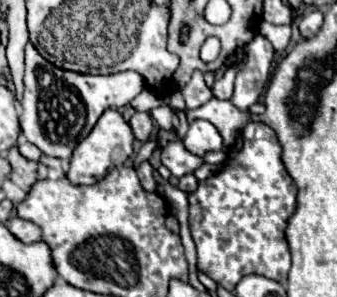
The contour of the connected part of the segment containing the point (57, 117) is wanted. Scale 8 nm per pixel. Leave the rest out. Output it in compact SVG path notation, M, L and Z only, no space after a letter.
M29 41L25 47L25 93L21 101L21 131L41 153L69 159L73 149L91 133L97 119L107 109L129 105L145 89L143 77L135 71L113 75L83 75L65 71L39 55Z

